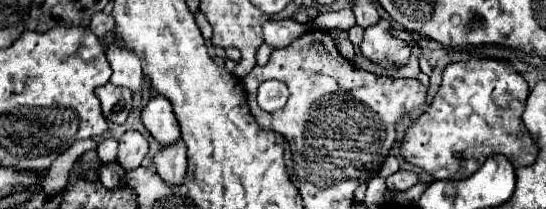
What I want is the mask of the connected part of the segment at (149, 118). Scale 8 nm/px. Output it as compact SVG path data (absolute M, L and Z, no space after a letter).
M154 95L142 109L140 113L144 127L150 131L150 135L160 143L160 145L168 145L168 143L176 143L180 139L180 127L178 121L174 117L172 105L166 97L162 95Z

